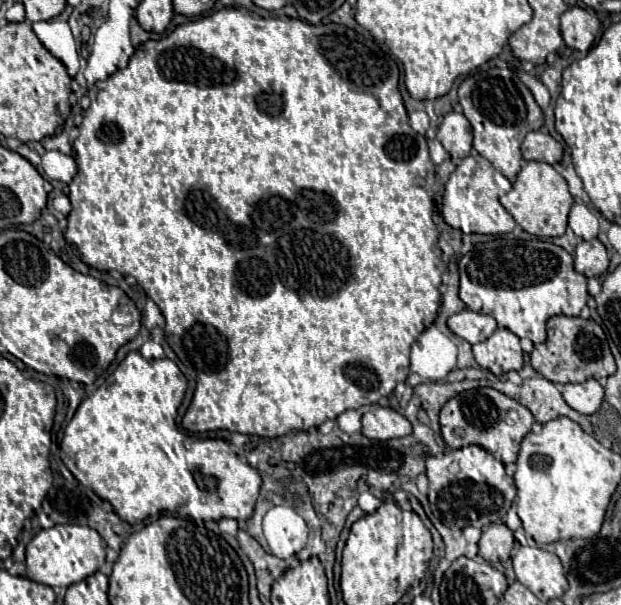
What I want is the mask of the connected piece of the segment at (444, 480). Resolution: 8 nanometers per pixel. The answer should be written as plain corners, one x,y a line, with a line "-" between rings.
465,446
441,456
431,456
427,458
425,466
425,474
429,478
431,512
445,526
485,528
489,524
497,524
511,508
511,502
517,494
513,478
505,474
503,464
481,446

